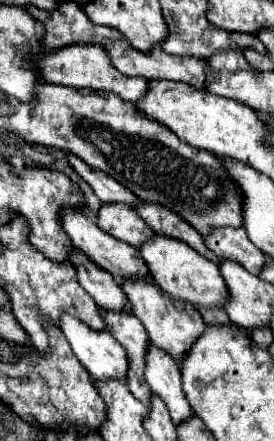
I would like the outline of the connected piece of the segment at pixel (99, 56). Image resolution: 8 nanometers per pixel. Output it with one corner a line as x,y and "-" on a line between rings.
71,45
63,47
55,53
45,53
43,59
39,61
39,71
45,81
55,83
55,85
65,85
65,87
87,87
93,91
105,91
121,97
123,101
137,103
143,95
147,95
147,79
141,77
127,77
123,75
107,57
107,51
103,45

